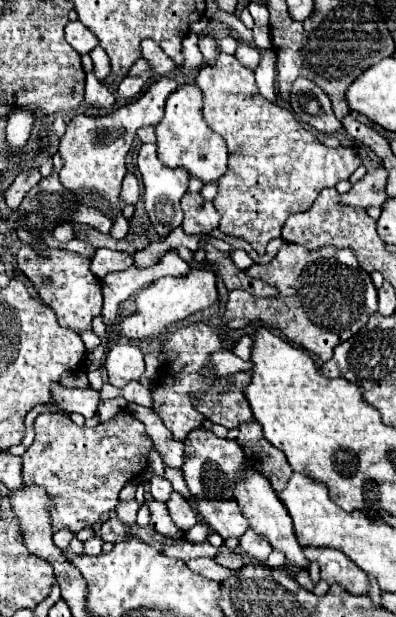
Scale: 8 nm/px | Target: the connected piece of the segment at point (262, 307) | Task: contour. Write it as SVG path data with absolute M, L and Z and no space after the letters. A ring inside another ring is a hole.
M284 244L278 254L268 264L254 264L248 270L244 270L250 278L260 278L268 284L272 284L278 290L276 298L252 298L252 294L246 294L242 290L232 290L228 296L224 320L230 328L246 328L250 324L266 326L270 330L276 330L284 334L288 340L296 342L298 346L306 348L308 352L316 354L320 360L330 360L334 346L348 340L352 334L356 334L370 318L370 314L378 308L376 288L372 284L372 278L368 272L360 268L360 262L352 248L336 248L336 246L322 246L318 250L306 250L300 244Z

